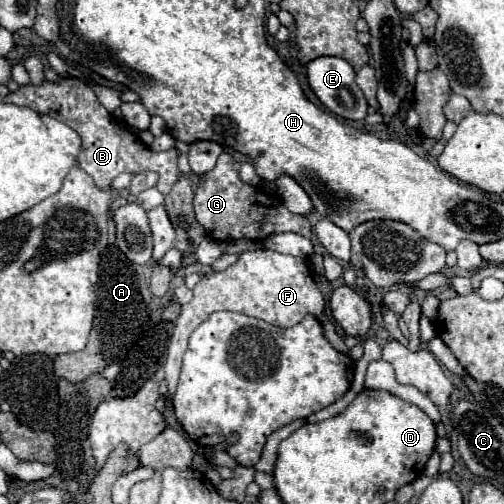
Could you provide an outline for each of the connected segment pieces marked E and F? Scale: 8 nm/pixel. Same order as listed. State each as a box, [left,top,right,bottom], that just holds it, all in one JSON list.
[[308,57,368,121],[164,249,326,401]]

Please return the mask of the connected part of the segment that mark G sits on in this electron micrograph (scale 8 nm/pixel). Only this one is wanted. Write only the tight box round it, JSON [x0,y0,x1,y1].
[194,153,312,241]

